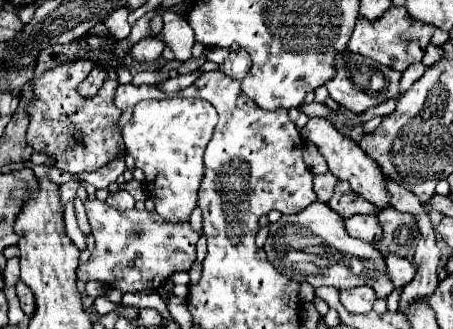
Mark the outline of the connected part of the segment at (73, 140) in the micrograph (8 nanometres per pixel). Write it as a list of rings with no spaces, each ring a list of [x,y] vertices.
[[[78,58],[48,70],[42,78],[38,78],[34,88],[34,104],[30,104],[28,110],[28,144],[40,154],[54,156],[54,166],[70,174],[94,172],[110,162],[122,148],[122,138],[116,130],[116,122],[122,112],[114,106],[114,90],[118,86],[116,72],[110,68],[106,84],[94,98],[84,98],[76,92],[76,86],[94,66],[94,60]]]

